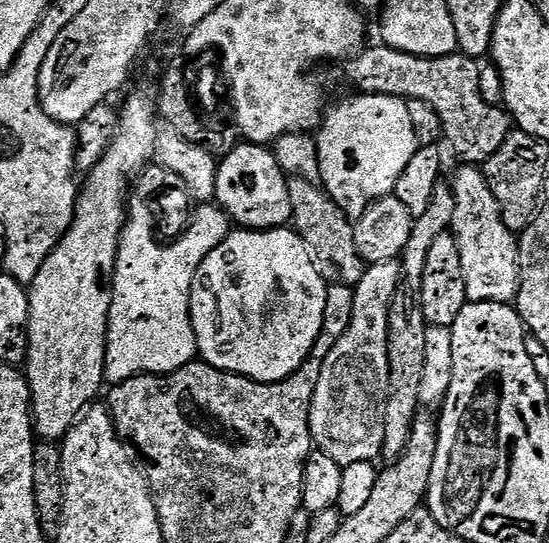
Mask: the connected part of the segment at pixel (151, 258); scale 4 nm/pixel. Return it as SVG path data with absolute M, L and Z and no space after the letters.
M131 205L124 231L120 234L120 249L116 255L116 272L112 275L112 305L108 319L108 349L104 355L104 379L115 386L135 376L167 376L193 363L197 359L196 335L192 325L192 283L198 266L228 236L230 217L219 206L200 206L196 212L196 225L185 236L180 236L169 248L156 243L152 212L148 205Z

